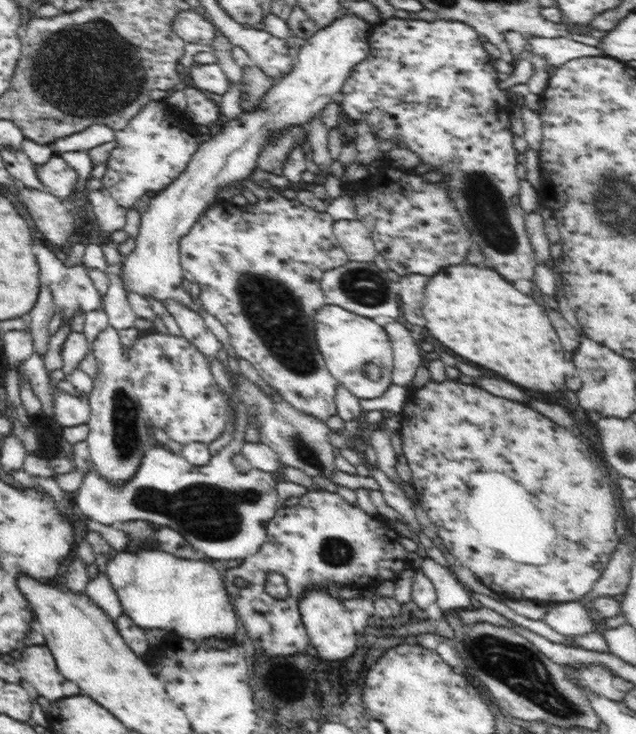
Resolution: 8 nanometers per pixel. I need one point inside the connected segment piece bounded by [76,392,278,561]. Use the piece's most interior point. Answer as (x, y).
(224, 513)

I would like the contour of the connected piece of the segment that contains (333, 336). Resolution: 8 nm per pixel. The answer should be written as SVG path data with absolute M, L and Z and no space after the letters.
M324 306L316 311L315 338L328 371L356 398L372 400L382 397L392 384L393 349L386 330L341 306Z

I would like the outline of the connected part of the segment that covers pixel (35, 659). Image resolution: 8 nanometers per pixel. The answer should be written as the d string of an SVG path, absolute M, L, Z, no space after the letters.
M30 645L22 652L22 658L14 662L14 668L26 682L30 682L36 692L49 701L57 701L70 696L78 696L80 688L74 682L62 678L60 670L56 670L56 663L52 652L46 645Z

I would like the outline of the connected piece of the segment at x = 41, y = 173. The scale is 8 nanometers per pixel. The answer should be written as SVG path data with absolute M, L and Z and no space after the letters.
M58 154L52 155L44 164L36 165L35 173L45 190L62 200L71 194L78 180L77 172Z

